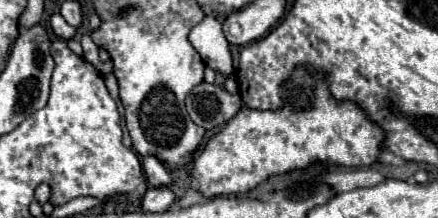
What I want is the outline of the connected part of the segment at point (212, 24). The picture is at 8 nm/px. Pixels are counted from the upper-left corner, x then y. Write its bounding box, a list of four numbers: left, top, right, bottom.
[189,17,233,77]

